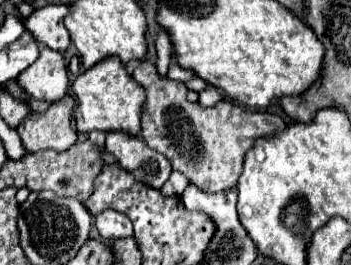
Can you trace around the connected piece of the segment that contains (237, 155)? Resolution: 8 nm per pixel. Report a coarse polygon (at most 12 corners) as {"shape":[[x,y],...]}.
{"shape":[[142,61],[142,139],[204,193],[234,189],[280,115],[226,99],[190,103],[186,83]]}

